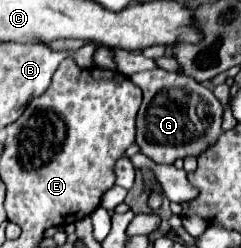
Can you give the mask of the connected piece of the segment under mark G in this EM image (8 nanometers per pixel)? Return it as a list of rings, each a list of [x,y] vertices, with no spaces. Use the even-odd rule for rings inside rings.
[[[153,70],[133,74],[131,80],[143,90],[143,104],[137,114],[137,144],[155,162],[173,164],[177,158],[201,154],[221,136],[223,106],[213,92],[191,76]]]

